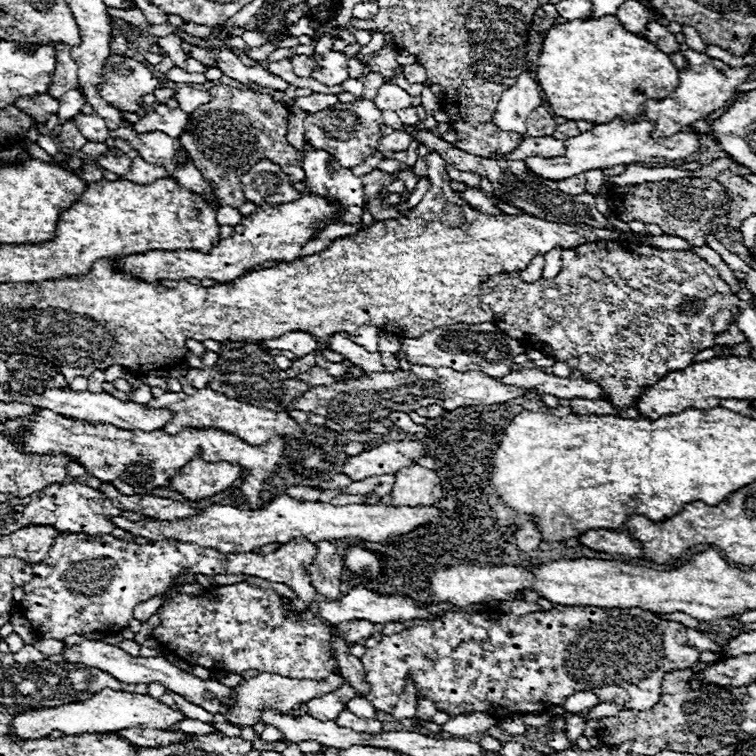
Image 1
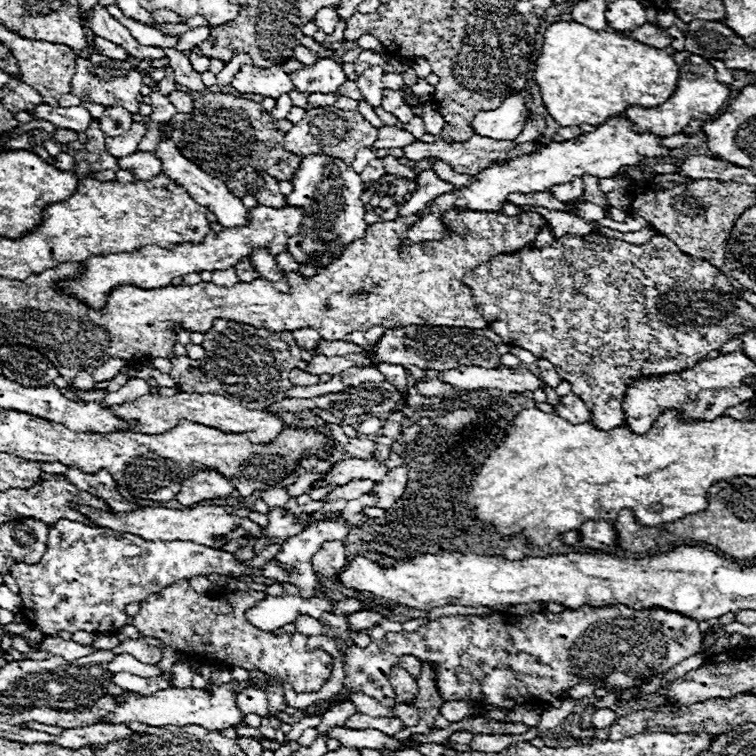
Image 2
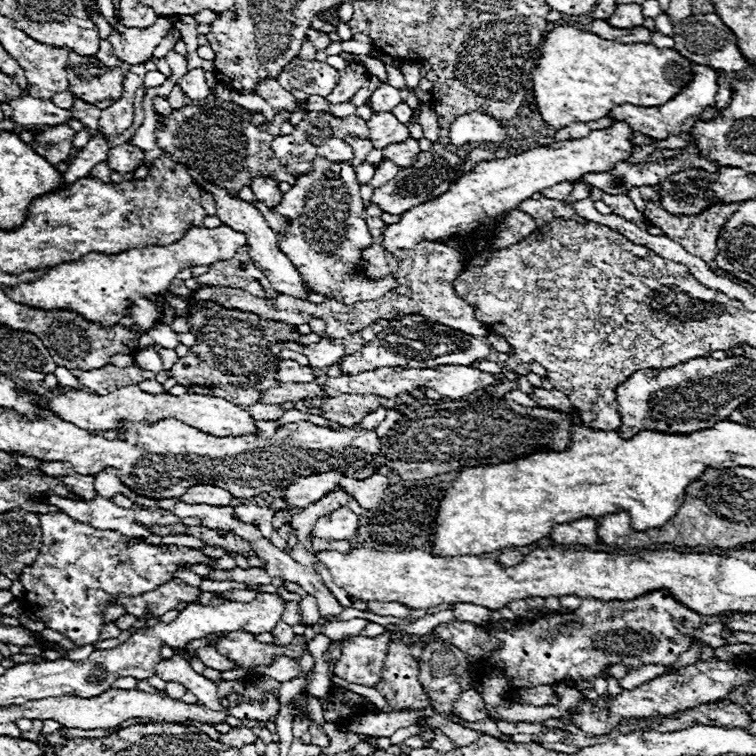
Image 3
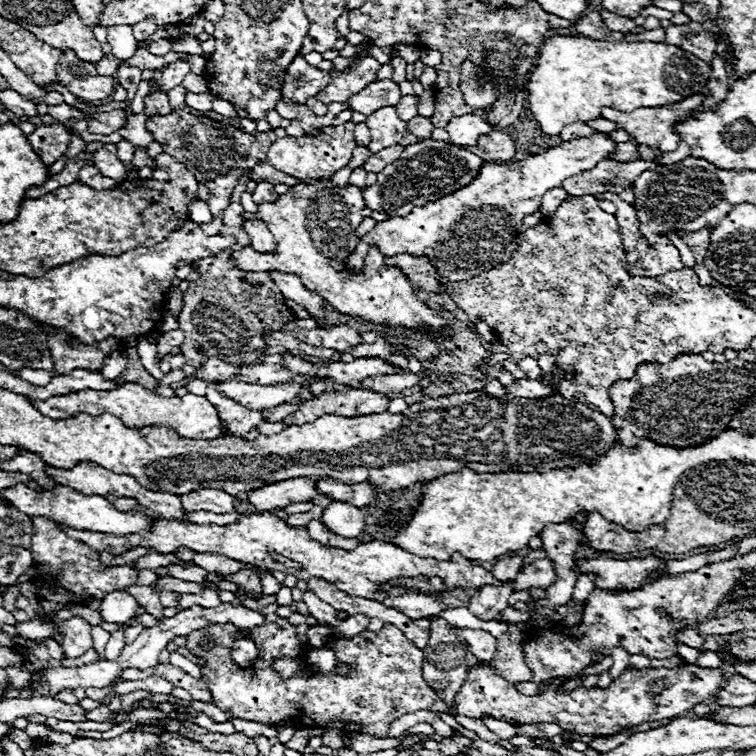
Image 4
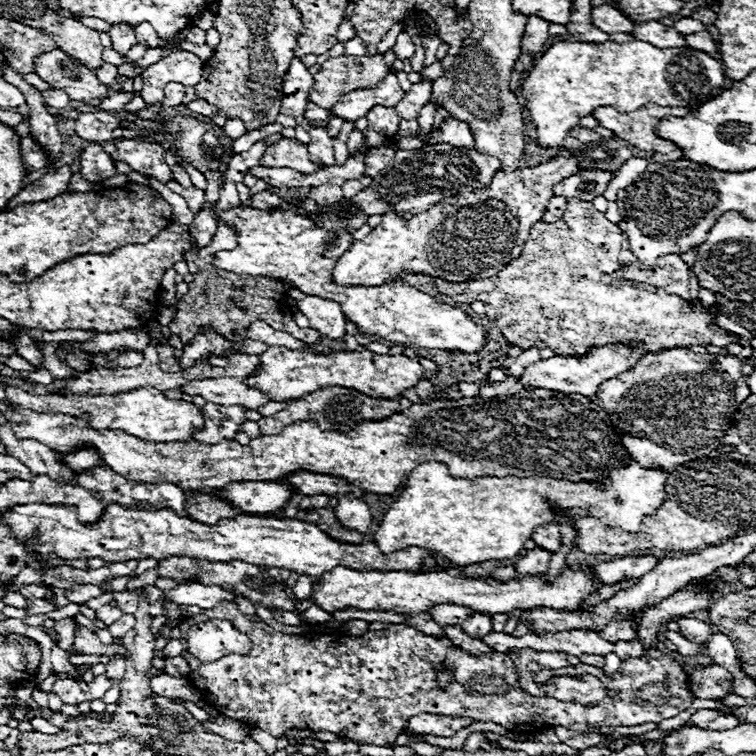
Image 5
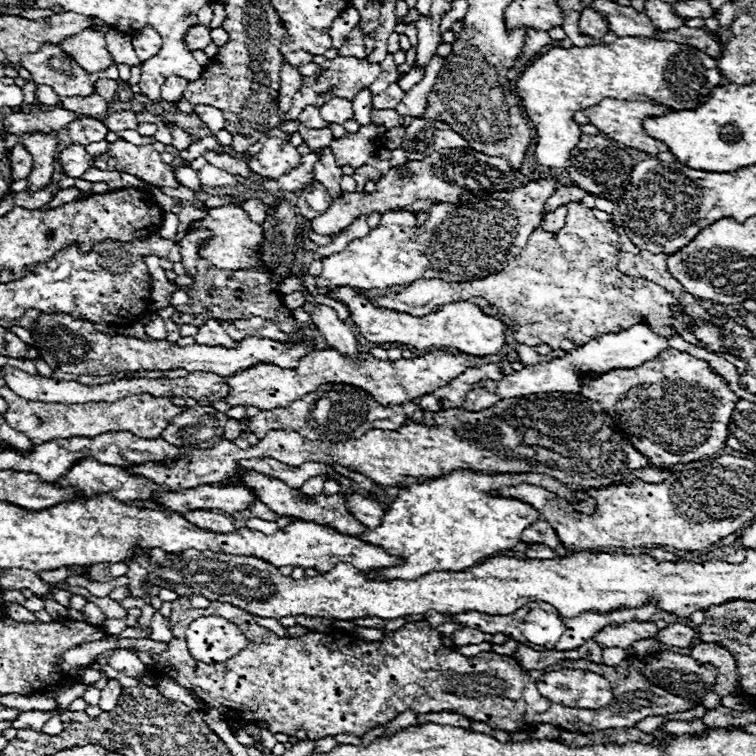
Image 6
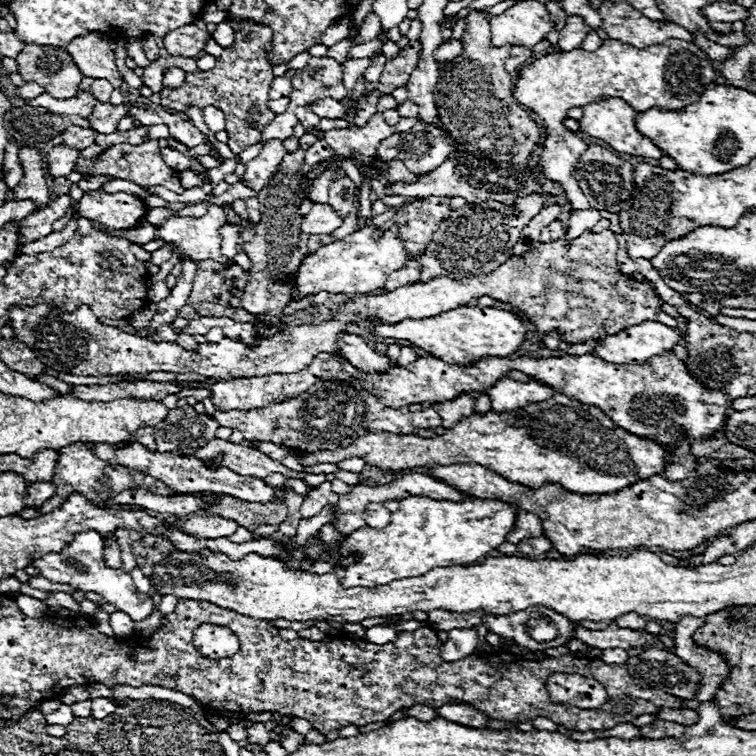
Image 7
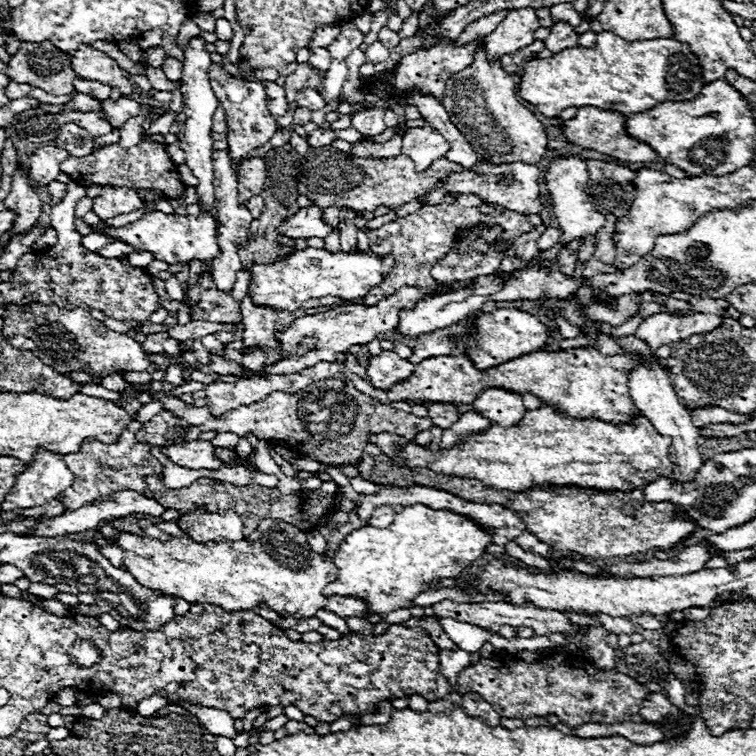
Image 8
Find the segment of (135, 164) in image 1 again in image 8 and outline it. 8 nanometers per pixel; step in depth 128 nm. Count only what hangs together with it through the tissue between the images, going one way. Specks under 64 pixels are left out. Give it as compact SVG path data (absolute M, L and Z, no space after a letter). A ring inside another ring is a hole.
M44 146L38 148L32 156L30 156L30 178L34 178L38 184L50 184L52 180L58 178L60 164L68 158L70 154L64 148L58 146Z

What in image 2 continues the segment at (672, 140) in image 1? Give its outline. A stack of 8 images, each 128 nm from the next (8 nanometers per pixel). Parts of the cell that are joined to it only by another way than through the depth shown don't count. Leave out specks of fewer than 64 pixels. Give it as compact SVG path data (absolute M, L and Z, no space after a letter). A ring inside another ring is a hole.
M622 116L610 118L604 124L600 124L594 132L580 134L578 138L566 140L566 142L550 142L548 146L542 146L536 154L518 158L518 160L508 160L502 164L494 164L486 168L486 172L474 176L476 182L464 188L458 188L450 194L442 194L432 202L432 208L426 216L422 216L420 222L416 222L408 230L406 244L414 242L424 242L424 240L434 240L446 236L446 228L440 224L440 216L446 210L452 208L474 208L480 212L498 212L502 204L508 200L508 194L512 192L544 192L550 190L556 184L566 184L574 180L576 176L592 174L598 178L610 178L618 172L620 166L632 166L638 162L644 162L644 158L660 158L666 156L670 150L662 146L660 138L654 134L640 134L634 130L634 124Z

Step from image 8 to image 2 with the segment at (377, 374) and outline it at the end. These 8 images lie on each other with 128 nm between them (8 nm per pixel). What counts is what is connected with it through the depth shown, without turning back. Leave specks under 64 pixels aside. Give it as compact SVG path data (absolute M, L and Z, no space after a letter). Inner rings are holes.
M162 138L160 144L158 144L158 148L154 150L154 154L158 156L158 160L160 160L160 164L162 164L162 172L164 172L170 180L174 180L174 182L180 184L182 188L186 188L186 192L190 192L190 196L192 196L194 200L198 200L198 204L202 204L202 206L206 206L210 212L214 212L216 218L218 218L218 222L220 222L222 226L238 226L238 224L246 224L246 222L248 222L248 210L244 208L242 200L238 200L238 198L226 188L226 184L224 184L222 180L212 178L210 174L206 174L204 170L200 170L196 164L192 164L190 160L186 160L186 158L182 156L182 152L176 148L176 144L174 144L170 138ZM254 250L254 254L252 254L250 260L254 262L254 266L256 266L256 270L260 272L262 278L272 280L278 290L288 292L288 284L286 284L286 280L284 280L284 270L280 270L280 268L276 266L274 256L270 256L266 250Z

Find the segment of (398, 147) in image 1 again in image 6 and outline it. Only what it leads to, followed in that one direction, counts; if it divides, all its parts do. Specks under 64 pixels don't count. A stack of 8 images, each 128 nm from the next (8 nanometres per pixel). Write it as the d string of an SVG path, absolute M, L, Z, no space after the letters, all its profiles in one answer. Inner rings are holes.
M388 54L388 56L384 58L384 62L382 62L382 76L378 76L378 78L380 78L380 80L374 82L374 84L369 87L372 96L376 96L380 90L386 90L388 84L392 84L392 82L398 80L396 62L394 62L394 56L392 56L392 54ZM372 108L372 122L378 124L378 126L384 126L386 130L400 125L402 121L403 117L394 108L388 108L388 110L376 110L376 108Z

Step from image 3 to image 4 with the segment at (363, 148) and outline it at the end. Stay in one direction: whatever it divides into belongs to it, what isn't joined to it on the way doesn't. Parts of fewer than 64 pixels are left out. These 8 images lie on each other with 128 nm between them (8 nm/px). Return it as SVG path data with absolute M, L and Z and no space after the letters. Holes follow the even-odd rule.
M364 122L356 124L356 130L354 130L354 140L356 140L356 144L358 144L358 146L368 148L368 144L370 144L370 132L368 132L368 128L366 128L366 124L364 124Z

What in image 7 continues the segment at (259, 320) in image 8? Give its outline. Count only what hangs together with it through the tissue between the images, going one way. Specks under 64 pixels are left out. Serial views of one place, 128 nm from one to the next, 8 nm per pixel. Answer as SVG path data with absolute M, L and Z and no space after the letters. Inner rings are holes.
M296 150L292 154L286 154L282 164L278 166L278 172L272 176L270 184L266 184L264 190L260 190L260 204L262 204L262 220L256 226L256 234L250 242L244 244L244 250L248 258L252 260L252 270L250 270L250 282L244 290L242 296L242 306L252 312L252 314L274 314L280 316L284 306L290 302L290 294L294 292L292 282L282 282L278 280L278 274L292 274L300 268L300 260L304 258L300 248L298 248L298 238L300 238L300 224L302 216L298 214L298 208L302 204L302 194L300 194L300 180L296 176L298 168L304 164L304 150Z

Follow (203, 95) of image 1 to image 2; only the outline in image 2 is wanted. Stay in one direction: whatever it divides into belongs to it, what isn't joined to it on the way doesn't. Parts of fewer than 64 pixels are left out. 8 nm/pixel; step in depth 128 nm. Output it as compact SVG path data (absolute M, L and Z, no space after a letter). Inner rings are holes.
M180 90L172 92L172 94L168 96L168 100L174 104L174 108L176 108L178 112L190 112L190 110L192 110L192 104L194 104L194 98L192 98L188 92L180 92Z

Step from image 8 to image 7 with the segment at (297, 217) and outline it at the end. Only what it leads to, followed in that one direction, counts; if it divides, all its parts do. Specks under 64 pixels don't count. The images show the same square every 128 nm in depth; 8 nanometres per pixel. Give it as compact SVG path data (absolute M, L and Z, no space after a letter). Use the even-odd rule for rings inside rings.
M312 204L312 210L302 218L302 234L332 234L342 226L342 218L330 208L330 204Z

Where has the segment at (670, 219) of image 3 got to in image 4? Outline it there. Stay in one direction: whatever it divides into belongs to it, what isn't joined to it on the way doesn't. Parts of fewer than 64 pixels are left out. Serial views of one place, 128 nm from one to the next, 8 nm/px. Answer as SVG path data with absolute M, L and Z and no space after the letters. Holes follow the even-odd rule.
M700 228L696 232L678 232L682 242L692 250L696 264L702 264L702 260L708 256L710 234L712 234L712 228Z

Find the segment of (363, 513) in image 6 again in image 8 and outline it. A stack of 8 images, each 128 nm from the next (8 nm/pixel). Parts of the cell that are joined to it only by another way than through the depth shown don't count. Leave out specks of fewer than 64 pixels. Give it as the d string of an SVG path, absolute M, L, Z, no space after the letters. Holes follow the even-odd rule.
M378 506L374 508L372 512L372 518L370 518L370 526L376 526L376 528L386 528L390 526L394 520L394 510L390 506Z

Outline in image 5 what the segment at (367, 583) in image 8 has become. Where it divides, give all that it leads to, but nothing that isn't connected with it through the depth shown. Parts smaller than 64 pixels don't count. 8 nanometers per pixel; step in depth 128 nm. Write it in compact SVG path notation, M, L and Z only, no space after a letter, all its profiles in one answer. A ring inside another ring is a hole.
M632 458L626 462L626 466L610 468L608 476L602 478L600 482L590 482L590 480L570 482L570 480L558 480L558 478L546 478L546 476L452 478L444 464L428 462L428 464L418 466L416 472L408 476L408 482L406 482L402 494L386 512L382 524L376 528L374 542L384 552L418 546L418 548L430 550L432 554L440 554L440 556L452 560L456 566L468 566L468 564L478 564L478 562L486 562L486 560L502 560L502 558L516 556L524 548L526 540L532 536L534 528L554 522L558 508L560 510L584 508L592 516L600 518L602 524L612 526L612 528L622 528L622 530L634 534L640 530L642 518L652 516L666 500L664 484L666 484L668 476L670 476L668 470L642 468Z

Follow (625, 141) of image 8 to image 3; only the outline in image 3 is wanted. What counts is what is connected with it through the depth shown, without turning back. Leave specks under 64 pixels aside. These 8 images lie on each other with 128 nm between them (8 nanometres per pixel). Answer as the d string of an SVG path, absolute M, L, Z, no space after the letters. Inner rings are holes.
M692 62L692 80L682 88L682 92L678 96L674 96L674 100L668 100L662 106L646 108L644 106L634 106L634 104L622 104L618 108L614 108L614 112L610 112L610 116L618 122L628 124L634 132L640 132L644 136L650 136L654 140L666 140L674 134L682 132L682 124L692 118L692 116L702 116L706 106L716 106L716 70L710 66L700 66Z

